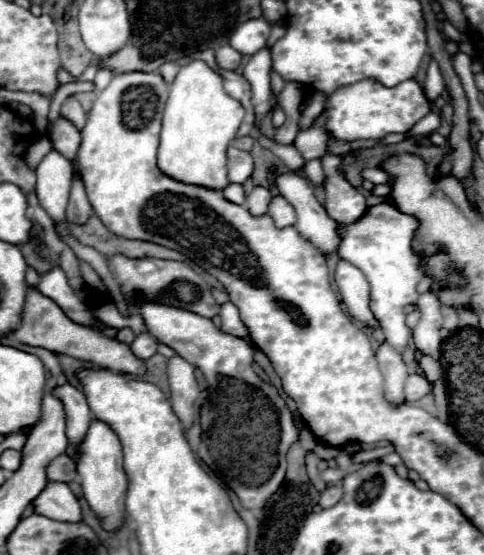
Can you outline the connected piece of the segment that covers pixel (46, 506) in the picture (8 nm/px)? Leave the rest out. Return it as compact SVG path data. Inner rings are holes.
M48 483L44 493L36 497L34 509L40 513L48 513L48 517L56 517L56 521L82 521L80 501L74 497L66 483Z

